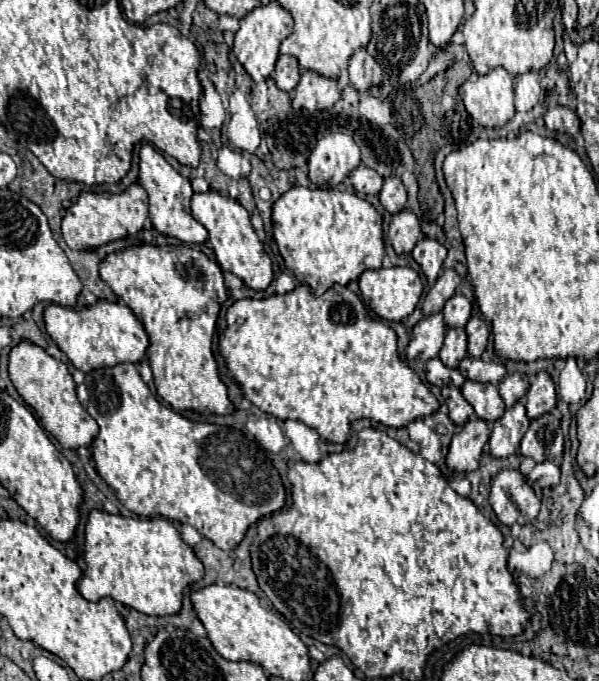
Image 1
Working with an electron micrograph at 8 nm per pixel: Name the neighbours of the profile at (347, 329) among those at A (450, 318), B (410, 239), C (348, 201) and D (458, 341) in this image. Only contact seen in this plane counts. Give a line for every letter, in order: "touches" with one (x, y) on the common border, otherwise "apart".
A: apart
B: apart
C: touches (324, 291)
D: apart

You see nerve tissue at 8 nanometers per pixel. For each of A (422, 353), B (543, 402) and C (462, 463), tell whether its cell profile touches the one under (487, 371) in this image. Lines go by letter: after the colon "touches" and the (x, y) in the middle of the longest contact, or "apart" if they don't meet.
A: apart
B: apart
C: apart

